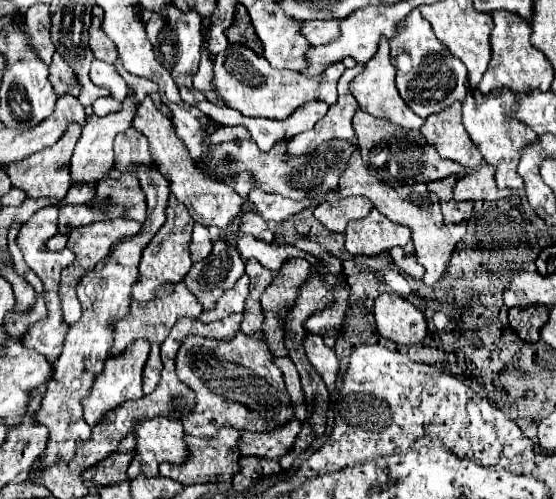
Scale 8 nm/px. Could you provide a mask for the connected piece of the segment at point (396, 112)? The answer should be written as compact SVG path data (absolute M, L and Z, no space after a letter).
M382 37L380 43L378 43L376 55L364 65L362 73L352 79L350 91L352 91L352 95L356 97L360 109L366 109L370 115L374 115L374 117L378 117L378 119L390 119L390 121L394 121L396 125L406 127L406 129L418 129L418 127L424 125L424 119L420 119L414 111L410 111L408 105L402 101L402 97L400 97L400 93L398 93L398 89L396 89L396 83L394 83L394 75L396 75L396 69L394 69L392 63L390 63L388 39Z

